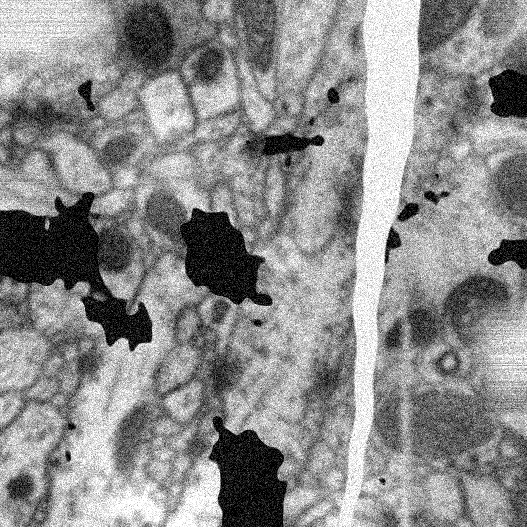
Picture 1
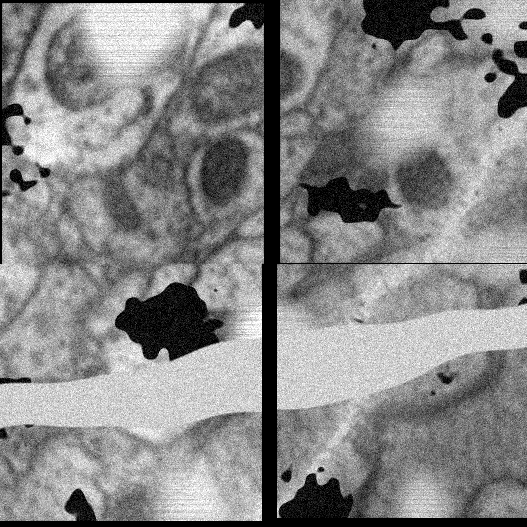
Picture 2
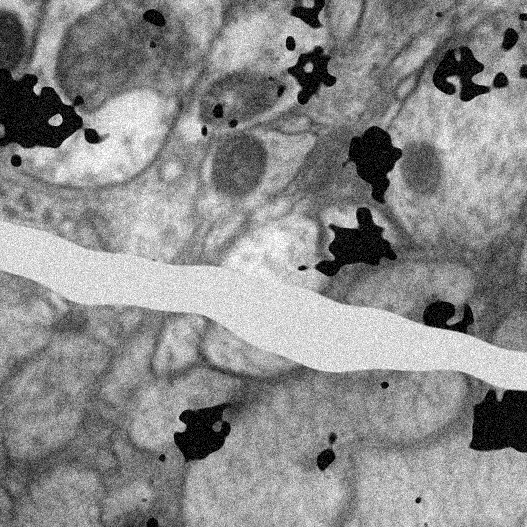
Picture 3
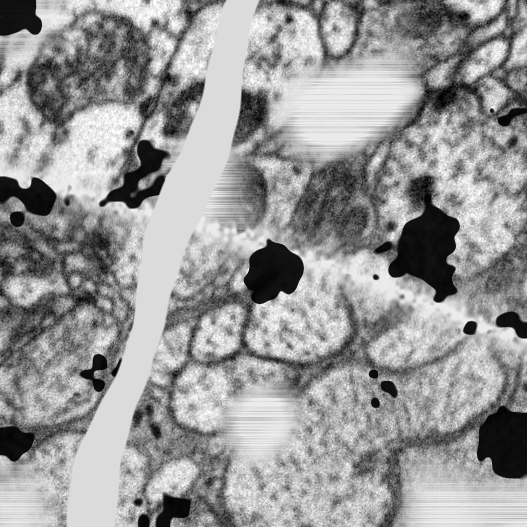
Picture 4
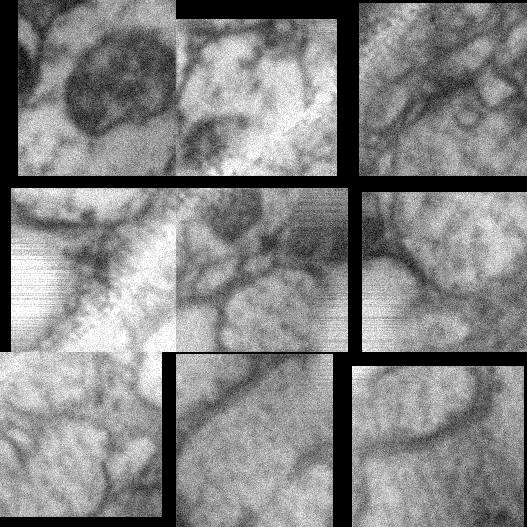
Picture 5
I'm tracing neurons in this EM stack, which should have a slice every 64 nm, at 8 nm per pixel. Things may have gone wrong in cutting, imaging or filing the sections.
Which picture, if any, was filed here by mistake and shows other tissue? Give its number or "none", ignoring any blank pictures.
1

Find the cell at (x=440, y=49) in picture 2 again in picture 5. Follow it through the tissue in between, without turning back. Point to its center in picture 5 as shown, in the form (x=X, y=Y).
(x=391, y=107)

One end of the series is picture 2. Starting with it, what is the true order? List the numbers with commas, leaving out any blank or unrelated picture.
2, 3, 4, 5

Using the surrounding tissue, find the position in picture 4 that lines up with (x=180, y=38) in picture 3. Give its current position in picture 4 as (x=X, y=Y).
(x=147, y=48)

